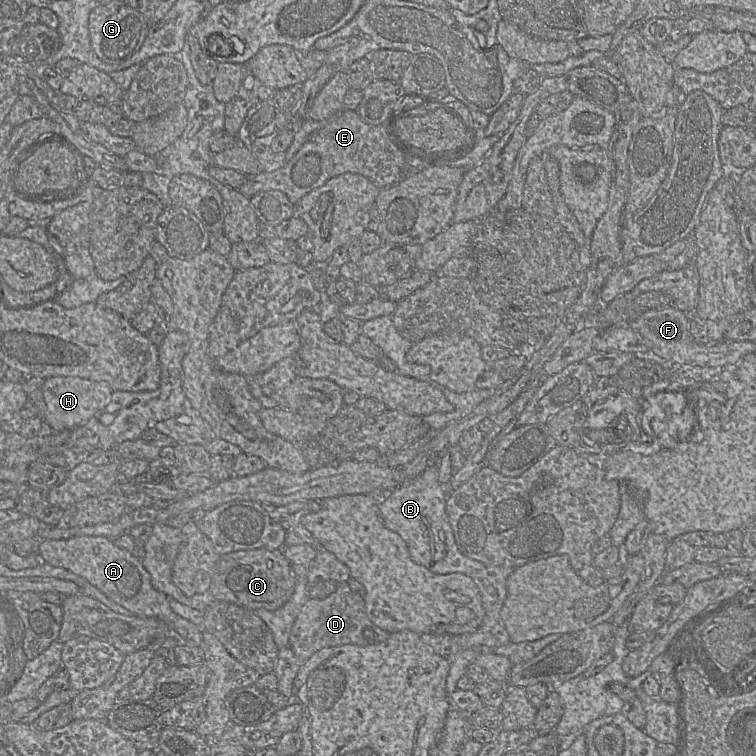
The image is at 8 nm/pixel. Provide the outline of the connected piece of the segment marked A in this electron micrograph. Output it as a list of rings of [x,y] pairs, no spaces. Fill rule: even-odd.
[[[78,536],[64,540],[40,540],[39,552],[41,561],[54,567],[64,568],[86,579],[109,599],[127,609],[133,615],[155,617],[165,622],[170,628],[170,636],[178,641],[178,645],[179,643],[186,643],[187,645],[201,646],[202,628],[174,613],[169,606],[168,596],[153,588],[150,574],[142,565],[141,560],[127,550],[118,547],[114,541],[103,536]]]

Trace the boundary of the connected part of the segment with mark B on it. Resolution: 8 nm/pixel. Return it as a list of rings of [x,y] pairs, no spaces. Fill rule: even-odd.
[[[439,465],[428,466],[411,481],[388,493],[379,504],[379,511],[384,525],[400,535],[416,564],[435,574],[462,573],[471,578],[472,573],[485,567],[479,561],[464,556],[458,549],[445,510],[447,491],[438,482]]]

